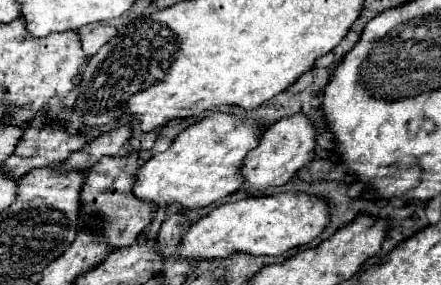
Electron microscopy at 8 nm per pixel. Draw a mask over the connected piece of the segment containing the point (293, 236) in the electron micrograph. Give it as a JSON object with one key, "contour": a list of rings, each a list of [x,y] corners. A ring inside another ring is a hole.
{"contour":[[[280,193],[272,197],[246,197],[238,203],[226,203],[198,219],[184,233],[176,257],[188,261],[216,261],[230,253],[250,255],[282,255],[316,239],[328,225],[328,203],[306,193]]]}

